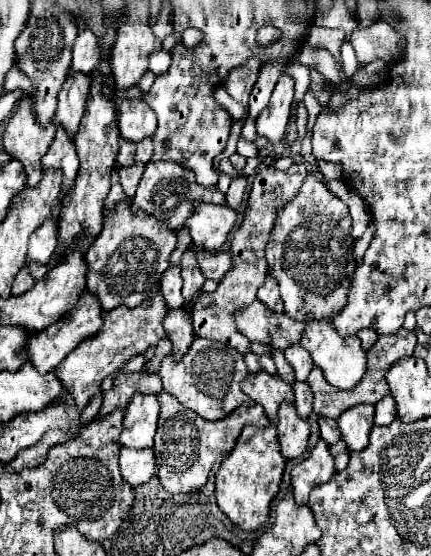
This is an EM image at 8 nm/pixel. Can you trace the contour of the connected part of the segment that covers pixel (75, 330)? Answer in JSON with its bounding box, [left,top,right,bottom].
[29,291,103,375]

